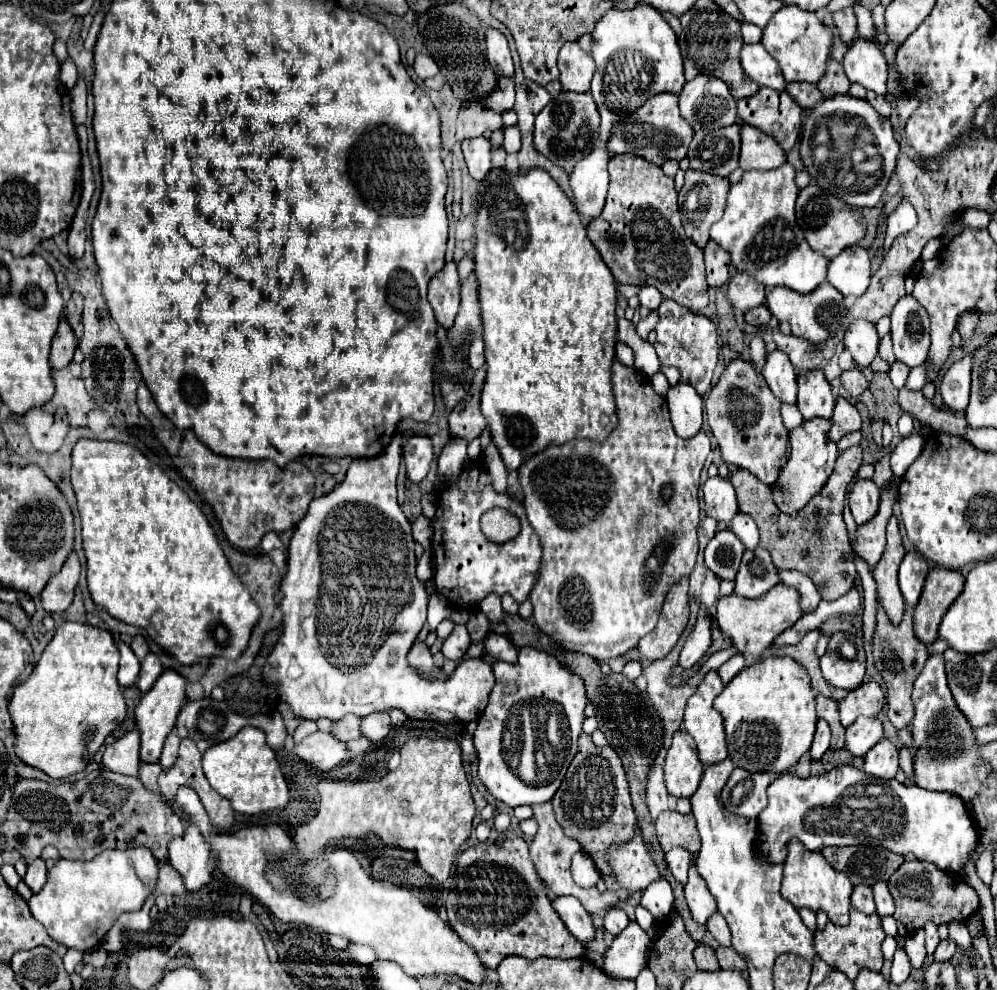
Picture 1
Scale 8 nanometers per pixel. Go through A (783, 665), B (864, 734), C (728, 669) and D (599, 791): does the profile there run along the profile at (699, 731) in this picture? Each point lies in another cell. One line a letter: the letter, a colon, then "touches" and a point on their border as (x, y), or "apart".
A: touches (722, 720)
B: apart
C: touches (720, 678)
D: apart

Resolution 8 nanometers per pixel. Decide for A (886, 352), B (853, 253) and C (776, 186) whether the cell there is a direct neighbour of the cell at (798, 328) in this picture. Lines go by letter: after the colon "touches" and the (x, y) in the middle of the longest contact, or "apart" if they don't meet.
A: apart
B: touches (835, 288)
C: touches (795, 290)

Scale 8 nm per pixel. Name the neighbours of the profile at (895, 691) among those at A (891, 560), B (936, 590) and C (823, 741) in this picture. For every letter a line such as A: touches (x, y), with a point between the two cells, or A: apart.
A: touches (888, 617)
B: touches (914, 631)
C: apart

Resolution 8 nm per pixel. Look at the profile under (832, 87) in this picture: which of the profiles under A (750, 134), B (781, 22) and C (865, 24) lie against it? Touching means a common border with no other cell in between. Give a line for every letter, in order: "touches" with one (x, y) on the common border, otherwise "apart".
A: apart
B: touches (825, 70)
C: apart

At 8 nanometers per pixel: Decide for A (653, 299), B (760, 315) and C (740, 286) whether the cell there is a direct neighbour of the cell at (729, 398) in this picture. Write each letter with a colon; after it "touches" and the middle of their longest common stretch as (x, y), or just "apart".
A: apart
B: apart
C: apart

